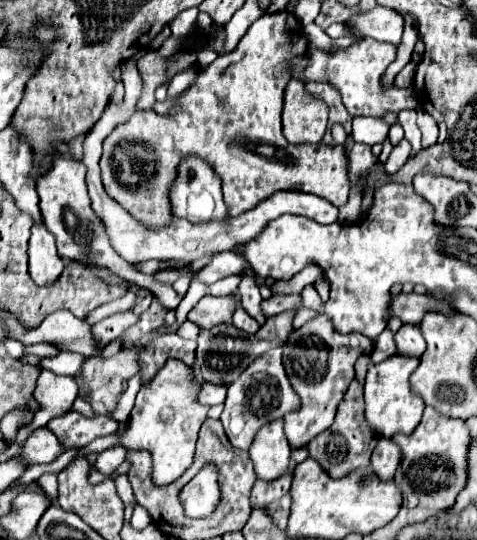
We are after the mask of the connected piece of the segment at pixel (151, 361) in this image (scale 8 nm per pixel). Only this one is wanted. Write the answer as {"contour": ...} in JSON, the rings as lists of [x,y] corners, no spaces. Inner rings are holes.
{"contour":[[[176,333],[158,336],[148,342],[138,358],[138,365],[142,371],[142,385],[152,381],[152,377],[164,367],[164,361],[168,359],[184,361],[194,369],[194,349],[196,349],[196,341],[186,341]]]}

